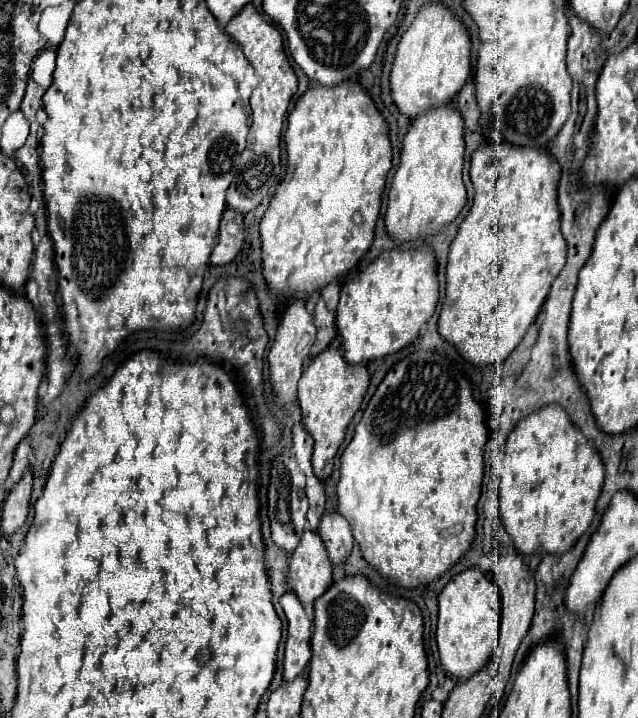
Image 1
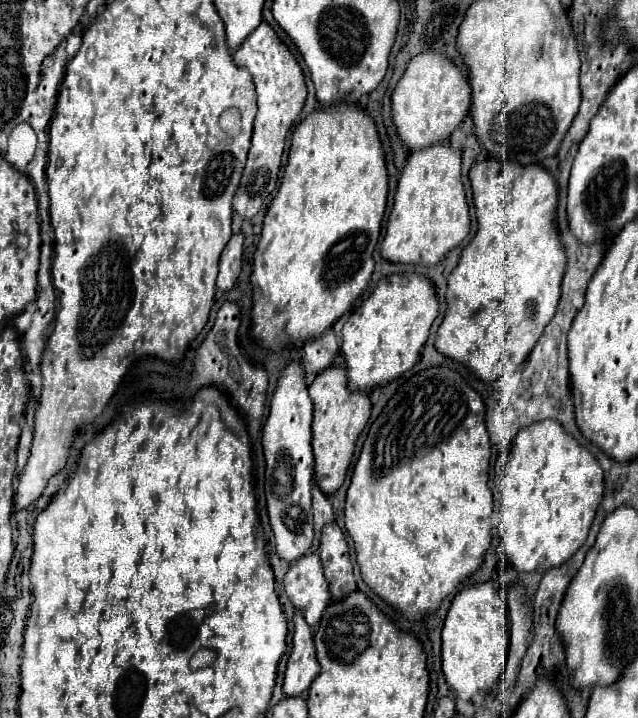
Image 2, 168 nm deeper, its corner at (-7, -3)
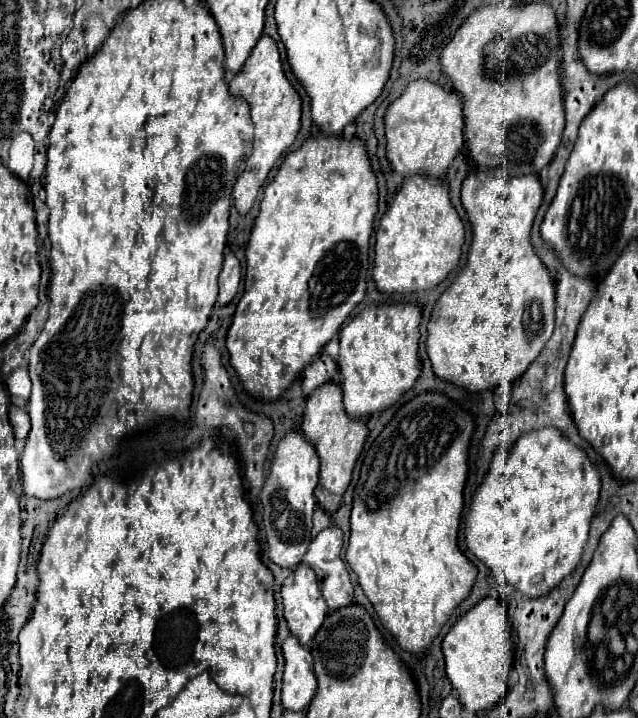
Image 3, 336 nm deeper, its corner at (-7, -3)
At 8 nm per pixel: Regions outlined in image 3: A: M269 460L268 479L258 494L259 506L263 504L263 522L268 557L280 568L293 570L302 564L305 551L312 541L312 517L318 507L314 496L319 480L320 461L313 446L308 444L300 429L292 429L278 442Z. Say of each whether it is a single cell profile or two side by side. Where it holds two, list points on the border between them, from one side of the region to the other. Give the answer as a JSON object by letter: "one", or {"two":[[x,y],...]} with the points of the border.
{"A":"one"}

